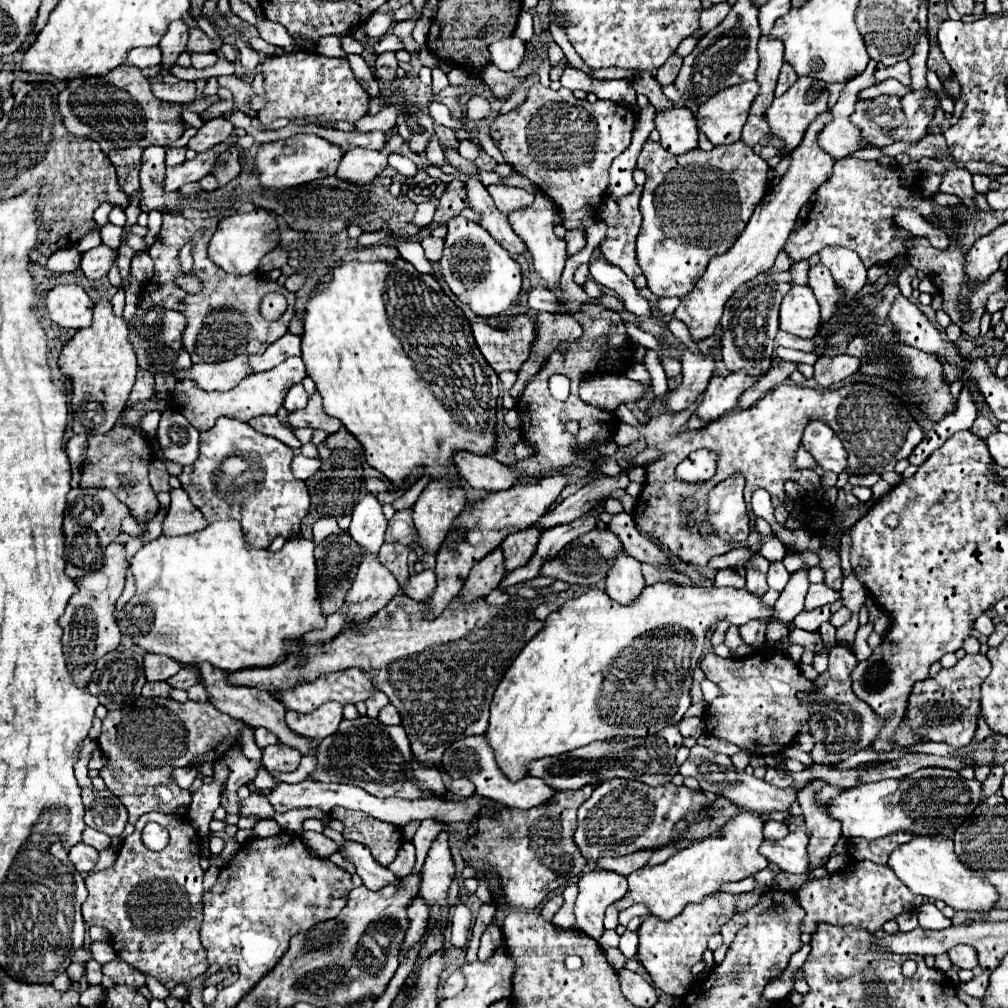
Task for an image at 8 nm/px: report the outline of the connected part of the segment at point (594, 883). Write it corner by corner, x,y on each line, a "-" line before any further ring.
586,872
578,882
578,900
574,904
576,930
600,940
604,926
602,918
610,904
624,898
628,892
628,882
616,872

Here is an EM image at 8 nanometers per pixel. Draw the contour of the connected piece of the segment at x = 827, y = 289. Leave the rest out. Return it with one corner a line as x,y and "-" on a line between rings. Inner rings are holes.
822,264
810,266
808,272
808,286
814,290
816,300
822,308
822,322
826,322
834,310
836,310
836,286
834,286
834,278
828,272
828,268
824,268

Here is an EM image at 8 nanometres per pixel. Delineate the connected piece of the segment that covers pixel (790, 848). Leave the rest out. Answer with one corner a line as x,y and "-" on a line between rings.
796,830
776,842
764,840
760,846
760,854
766,856
770,862
778,864
784,872
806,874
810,868
808,840
810,838
804,830

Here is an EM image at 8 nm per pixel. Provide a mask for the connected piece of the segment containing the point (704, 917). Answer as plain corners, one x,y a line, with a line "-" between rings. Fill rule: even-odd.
716,894
706,896
700,904
688,904
680,916
672,920
654,920
654,916
646,916
642,920
642,926
638,928
640,946
638,946
638,960
648,970
652,982
656,988
660,988
664,994
670,996
684,996
688,992
688,986
692,982
692,966
702,960
702,954
706,950
708,938
720,930
724,922
730,920
736,906
738,912
750,908
758,902
758,894

